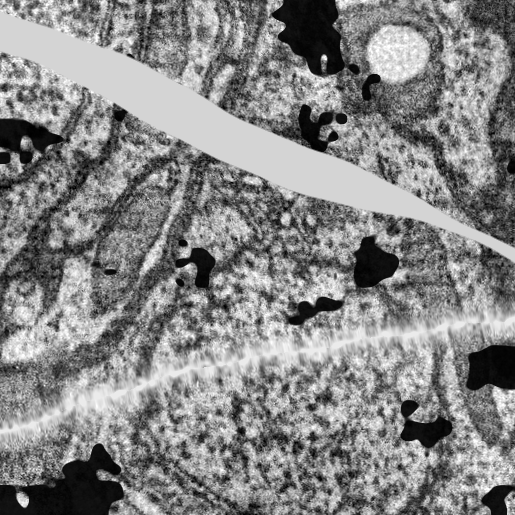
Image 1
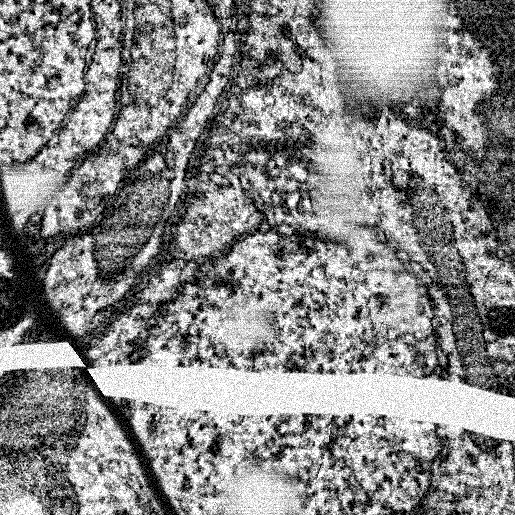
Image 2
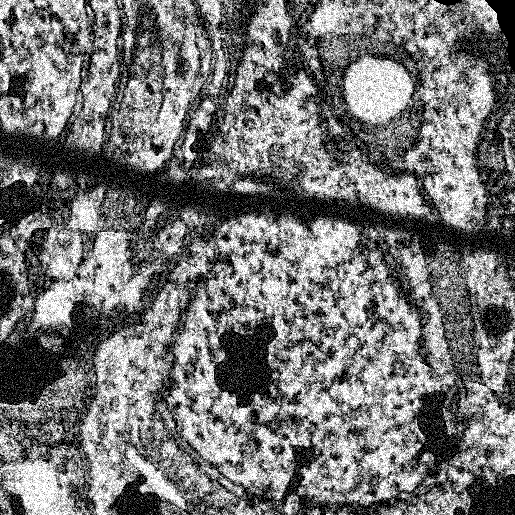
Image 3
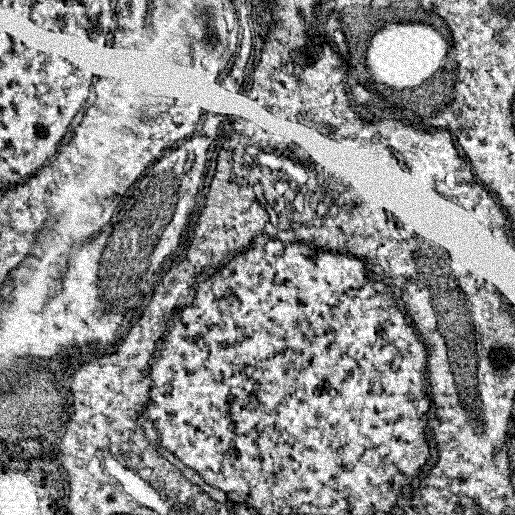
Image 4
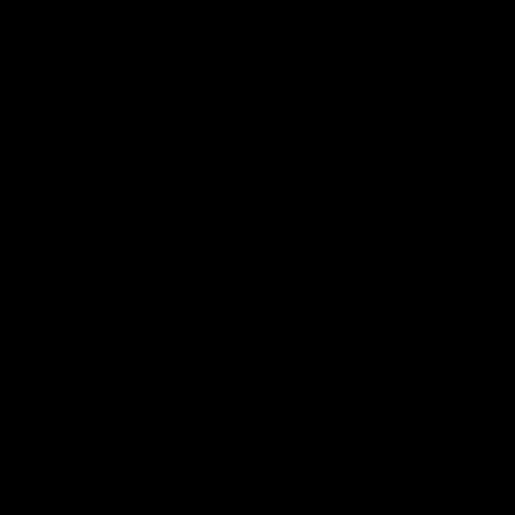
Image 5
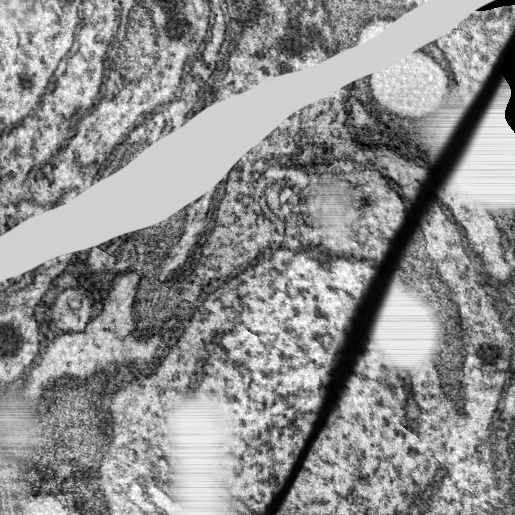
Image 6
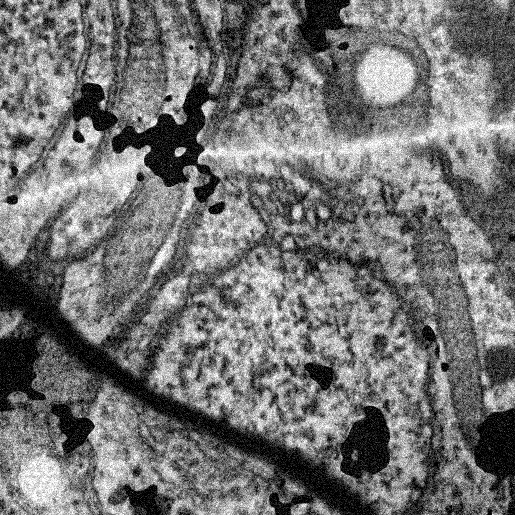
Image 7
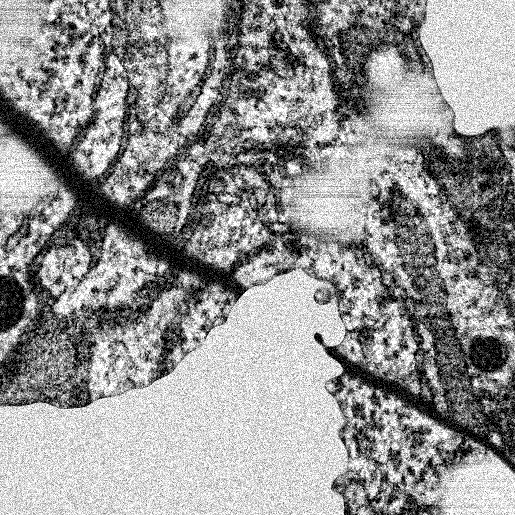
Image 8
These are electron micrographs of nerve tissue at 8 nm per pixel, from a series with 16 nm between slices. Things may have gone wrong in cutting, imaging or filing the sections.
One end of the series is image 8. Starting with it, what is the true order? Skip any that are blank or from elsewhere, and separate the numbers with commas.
8, 2, 7, 1, 3, 4, 6

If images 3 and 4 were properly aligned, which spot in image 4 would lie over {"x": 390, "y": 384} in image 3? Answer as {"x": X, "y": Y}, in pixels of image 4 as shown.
{"x": 368, "y": 402}

